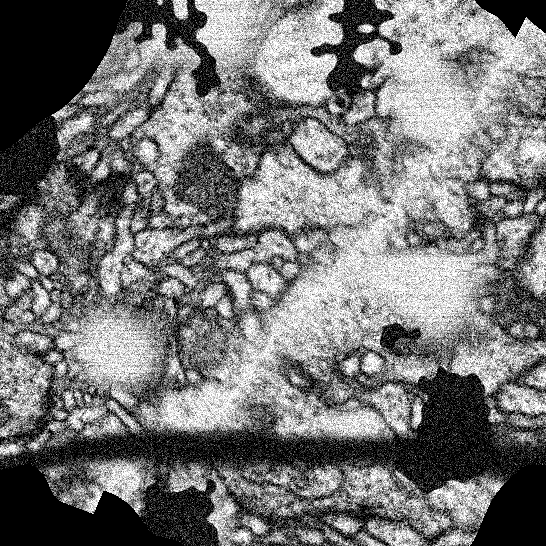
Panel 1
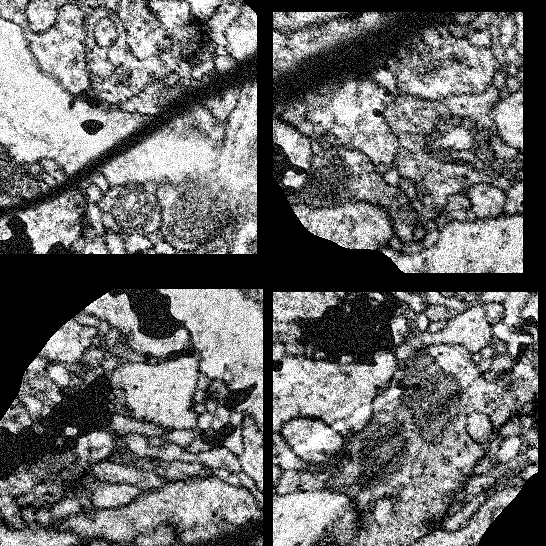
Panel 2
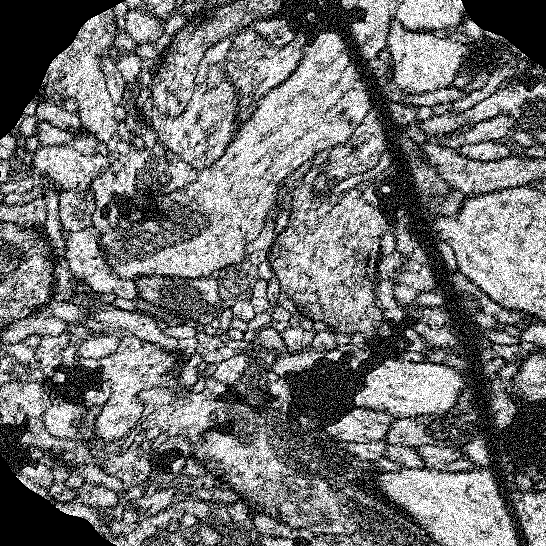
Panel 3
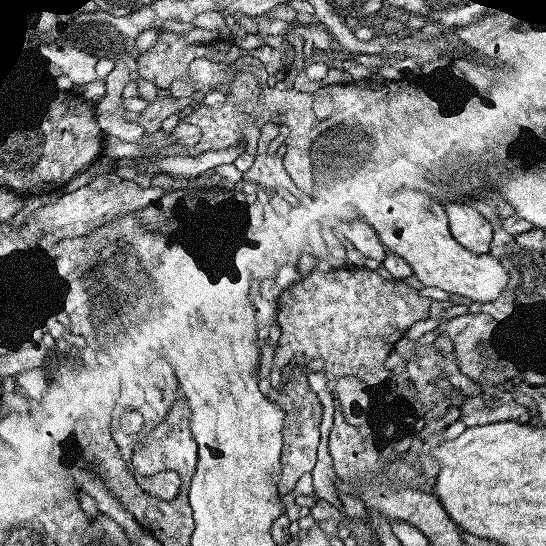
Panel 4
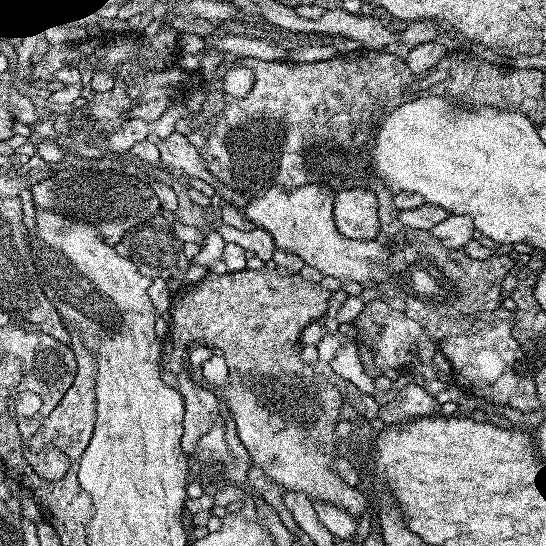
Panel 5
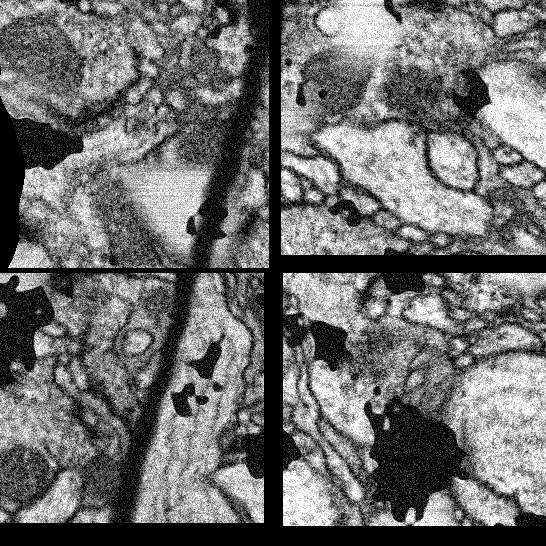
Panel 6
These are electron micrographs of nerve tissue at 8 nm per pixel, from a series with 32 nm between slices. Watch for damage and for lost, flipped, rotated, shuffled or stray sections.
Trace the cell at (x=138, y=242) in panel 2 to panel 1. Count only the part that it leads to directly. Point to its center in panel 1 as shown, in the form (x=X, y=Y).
(x=212, y=294)

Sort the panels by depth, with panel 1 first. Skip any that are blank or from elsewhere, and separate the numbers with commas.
1, 5, 6, 2, 4, 3

